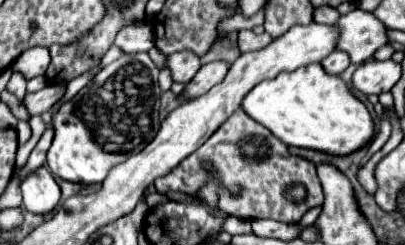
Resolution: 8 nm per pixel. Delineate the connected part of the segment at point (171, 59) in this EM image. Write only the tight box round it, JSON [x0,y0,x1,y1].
[148,47,202,83]

